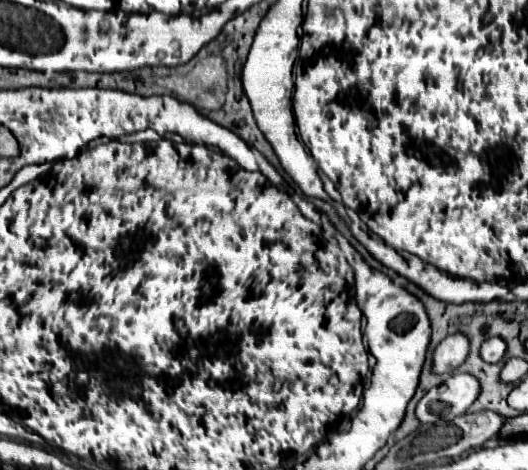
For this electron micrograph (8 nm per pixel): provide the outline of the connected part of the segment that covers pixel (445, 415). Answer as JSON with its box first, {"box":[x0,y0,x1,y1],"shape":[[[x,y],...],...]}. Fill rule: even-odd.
{"box":[417,372,481,424],"shape":[[[467,372],[451,374],[439,388],[431,388],[417,404],[417,418],[423,424],[453,420],[467,412],[479,398],[481,382]]]}

